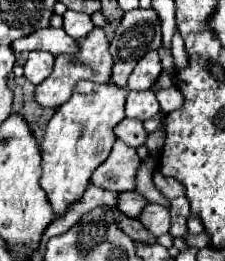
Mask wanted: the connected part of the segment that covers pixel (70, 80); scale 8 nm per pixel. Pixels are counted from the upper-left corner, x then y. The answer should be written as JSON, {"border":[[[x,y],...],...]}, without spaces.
{"border":[[[95,26],[85,40],[77,40],[77,56],[55,56],[55,68],[49,78],[45,78],[37,90],[35,90],[35,100],[45,106],[45,108],[57,108],[65,104],[71,98],[71,90],[79,80],[93,80],[97,84],[107,84],[111,78],[111,68],[113,68],[113,58],[109,52],[109,40],[103,32],[103,28]]]}

